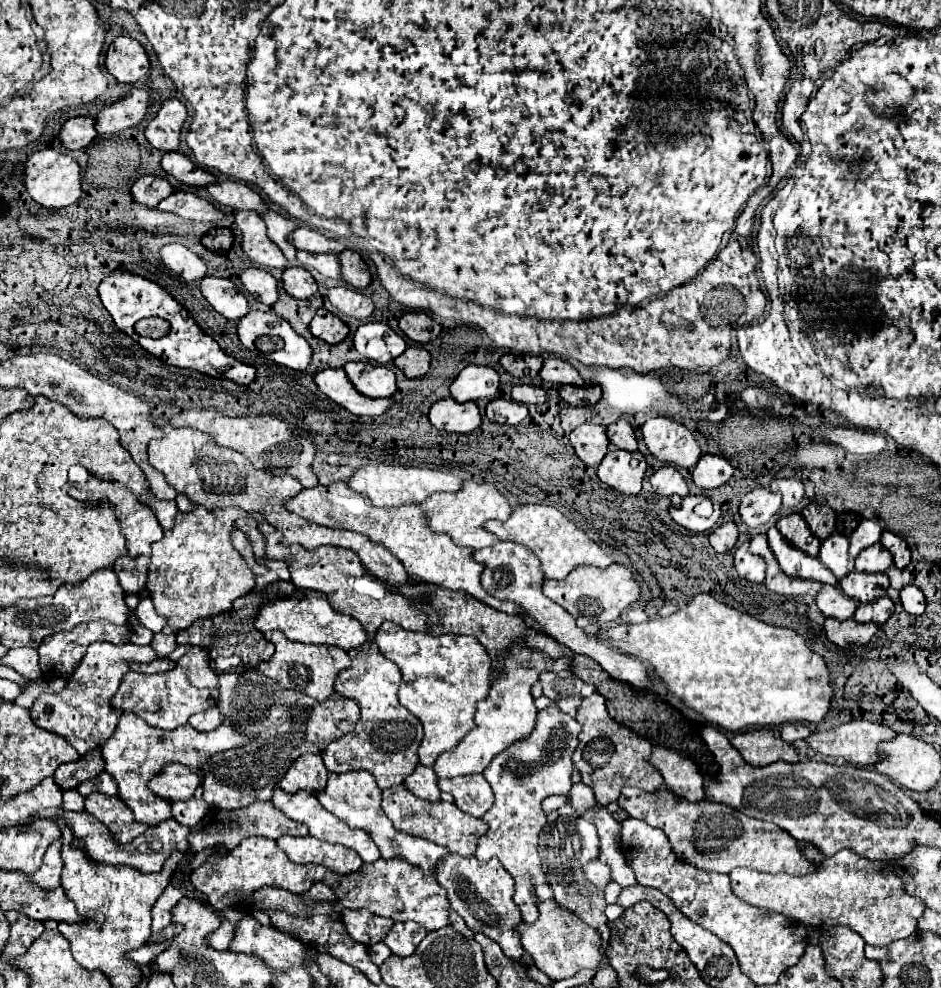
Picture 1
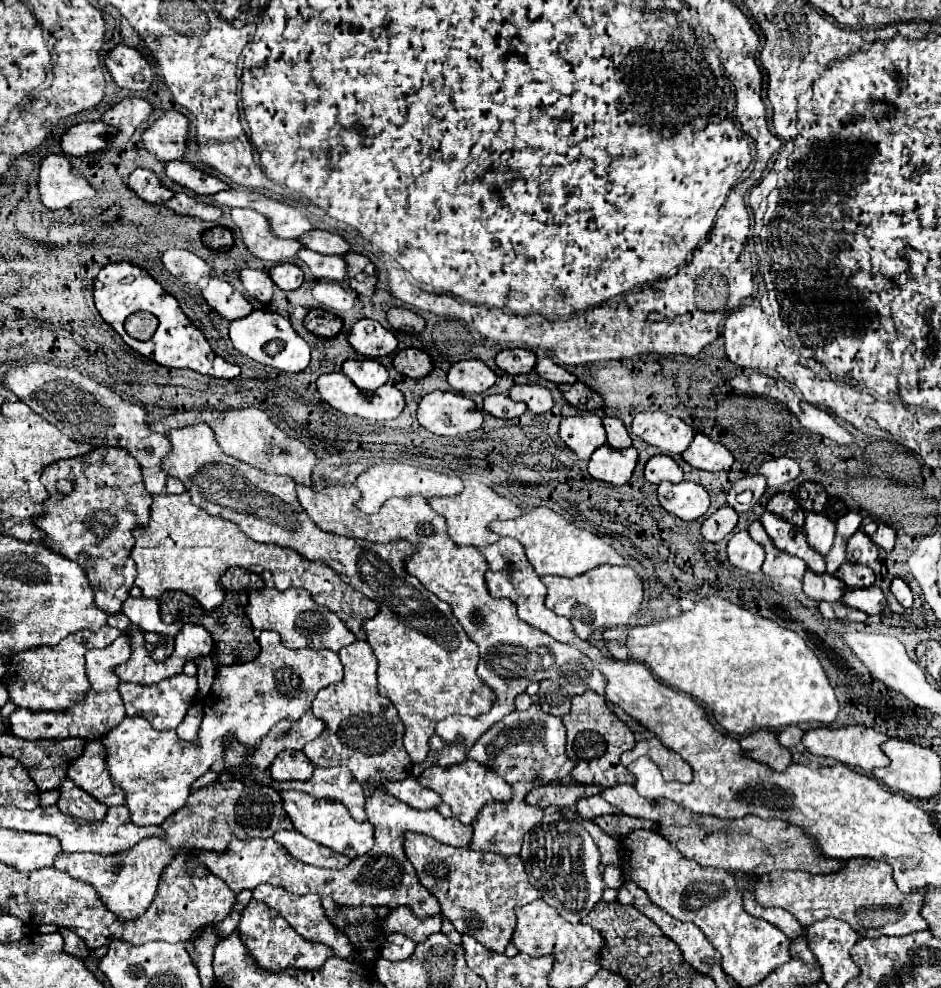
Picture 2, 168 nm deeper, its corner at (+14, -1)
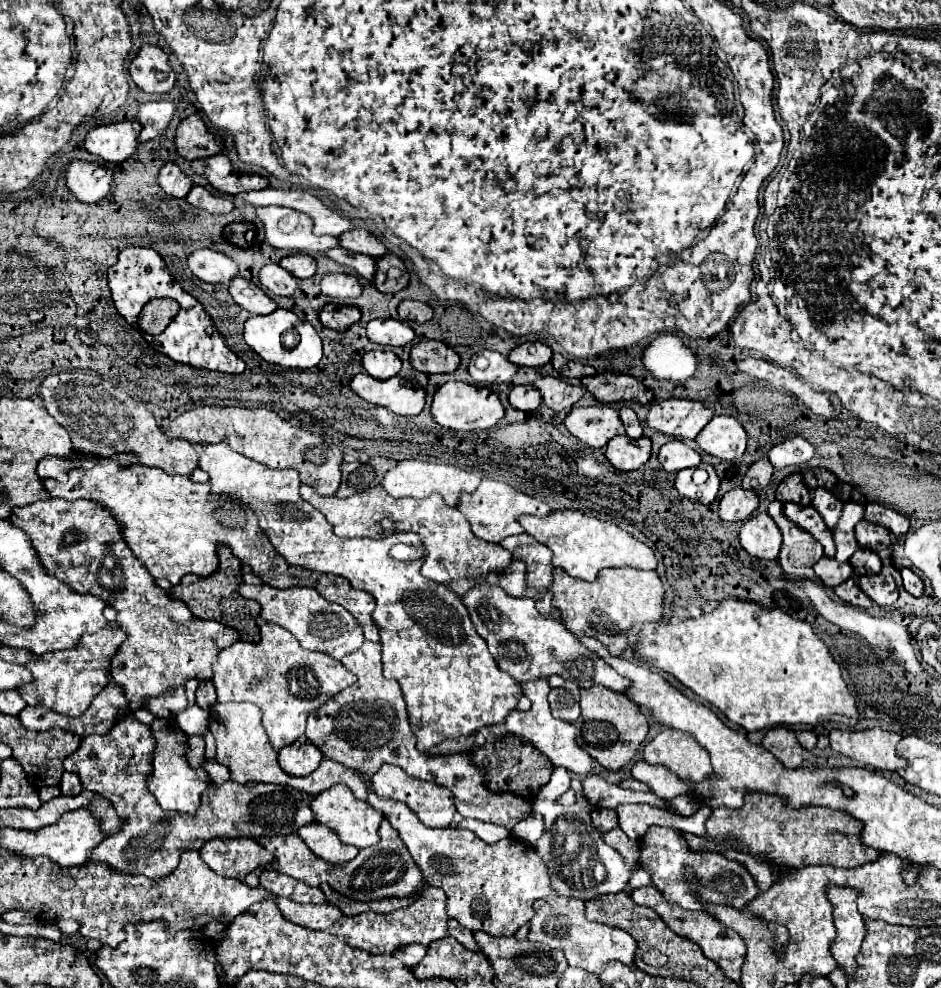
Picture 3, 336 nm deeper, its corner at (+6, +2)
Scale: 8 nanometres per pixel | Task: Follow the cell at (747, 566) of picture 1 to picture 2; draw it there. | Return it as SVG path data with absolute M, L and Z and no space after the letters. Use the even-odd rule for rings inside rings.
M740 530L728 542L728 560L734 568L754 574L764 562L764 550L748 536L748 530Z

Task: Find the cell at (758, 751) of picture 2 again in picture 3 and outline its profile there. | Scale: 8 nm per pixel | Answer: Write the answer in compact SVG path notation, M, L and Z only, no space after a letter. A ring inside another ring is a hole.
M786 727L770 729L764 739L762 747L768 749L780 763L786 767L800 767L802 765L802 745L796 741L796 733Z

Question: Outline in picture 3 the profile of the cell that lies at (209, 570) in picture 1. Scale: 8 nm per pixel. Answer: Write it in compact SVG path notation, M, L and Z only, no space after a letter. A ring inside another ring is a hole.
M88 459L84 465L82 463L84 461L68 471L66 483L44 479L44 489L50 497L66 501L90 499L110 511L122 525L126 545L154 579L168 579L172 585L178 585L188 573L208 577L218 567L218 545L230 545L232 553L242 563L248 563L256 575L264 577L270 571L272 587L314 587L324 599L348 609L362 627L366 639L378 635L372 621L374 597L370 593L354 589L344 577L338 575L290 567L288 561L272 549L272 543L258 525L256 513L250 507L232 501L228 495L210 493L210 483L194 483L186 475L170 475L162 469L140 463L126 467L112 459Z

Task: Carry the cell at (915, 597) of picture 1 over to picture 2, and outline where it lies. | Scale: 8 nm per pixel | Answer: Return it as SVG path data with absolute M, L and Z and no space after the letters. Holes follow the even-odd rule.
M894 578L890 590L892 590L894 598L896 598L904 608L910 608L910 606L912 606L912 592L910 592L910 588L908 588L908 584L906 584L904 580Z

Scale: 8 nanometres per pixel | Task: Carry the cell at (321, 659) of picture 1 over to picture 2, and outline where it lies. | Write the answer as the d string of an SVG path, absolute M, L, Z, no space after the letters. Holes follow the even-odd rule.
M264 630L258 642L260 654L252 662L218 668L204 706L204 720L196 744L180 740L175 730L152 730L140 716L126 716L102 738L110 778L124 790L130 820L136 826L162 824L180 810L190 794L190 784L206 774L216 760L224 758L224 740L228 740L228 736L242 744L256 746L270 726L284 718L298 720L312 706L312 700L322 688L342 680L342 664L332 650L290 650L284 648L280 636L270 630Z

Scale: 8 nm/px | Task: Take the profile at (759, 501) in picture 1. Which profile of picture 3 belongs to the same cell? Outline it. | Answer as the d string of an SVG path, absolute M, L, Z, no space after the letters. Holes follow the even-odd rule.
M766 457L758 459L756 463L750 465L750 469L748 469L748 473L746 473L744 481L742 481L742 487L744 487L744 489L750 489L750 481L752 481L752 479L758 479L760 487L766 487L766 485L770 483L772 471L774 471L774 467L772 467L772 463L770 463Z

